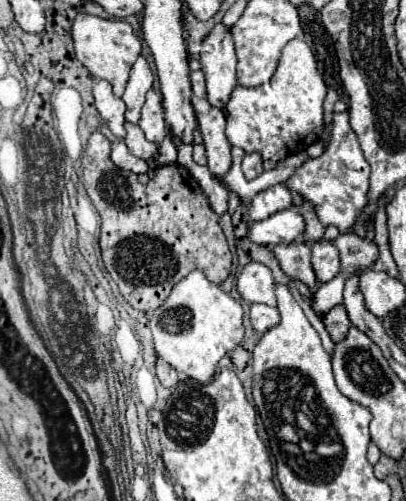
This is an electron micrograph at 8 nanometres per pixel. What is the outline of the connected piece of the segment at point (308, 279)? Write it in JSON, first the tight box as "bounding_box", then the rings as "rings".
{"bounding_box":[272,241,316,291],"rings":[[[294,241],[290,245],[276,245],[272,253],[290,279],[302,281],[312,291],[316,291],[316,277],[310,265],[310,245],[306,245],[304,241]]]}

